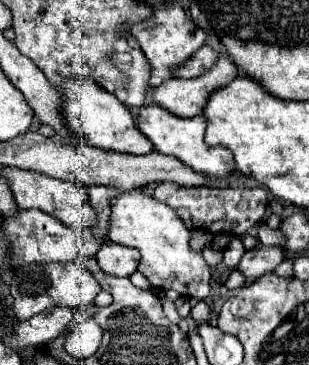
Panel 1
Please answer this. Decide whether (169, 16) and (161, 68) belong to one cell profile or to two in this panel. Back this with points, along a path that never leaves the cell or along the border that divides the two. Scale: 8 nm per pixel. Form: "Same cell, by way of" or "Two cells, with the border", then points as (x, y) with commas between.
Same cell, by way of (173, 39), (160, 50)

